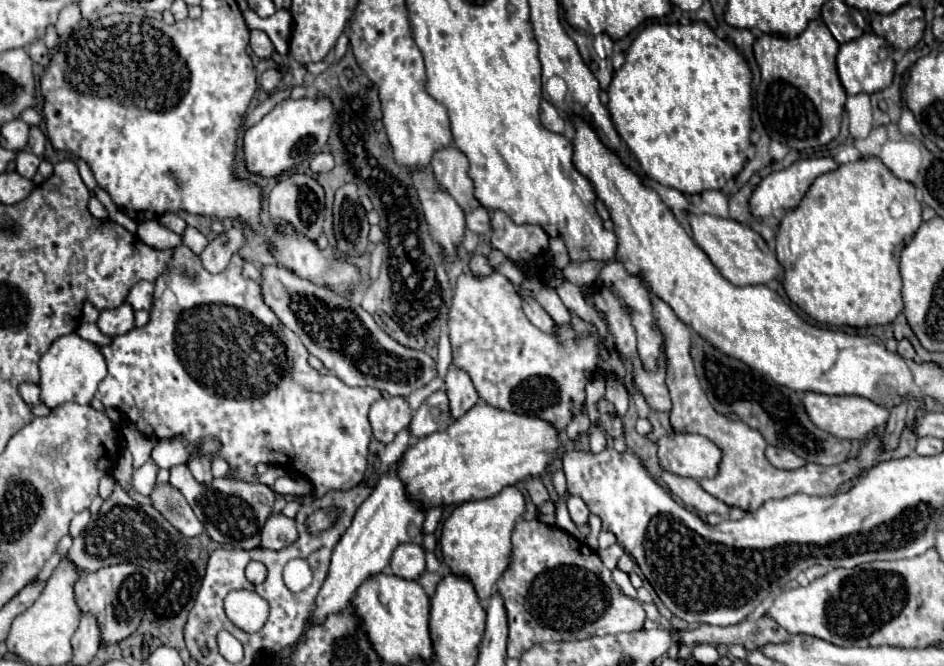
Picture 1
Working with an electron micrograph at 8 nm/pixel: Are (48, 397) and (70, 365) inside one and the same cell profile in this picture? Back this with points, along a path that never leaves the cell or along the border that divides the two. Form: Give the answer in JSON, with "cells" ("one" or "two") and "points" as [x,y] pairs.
{"cells":"one","points":[[57,380]]}

